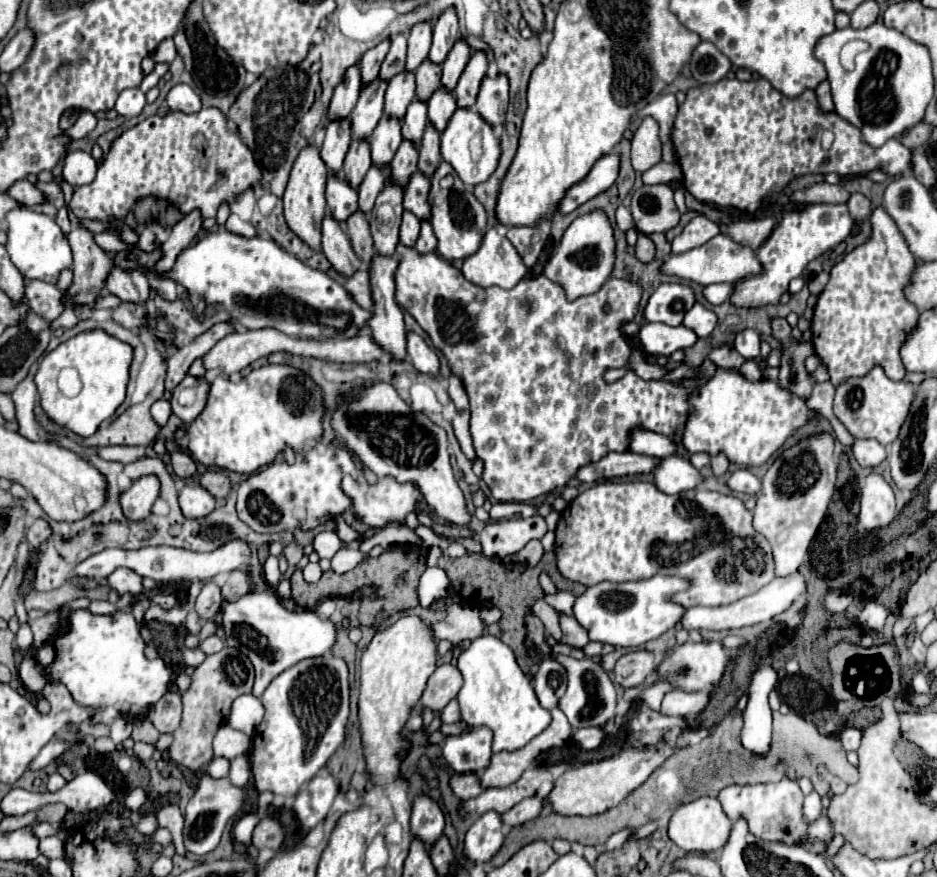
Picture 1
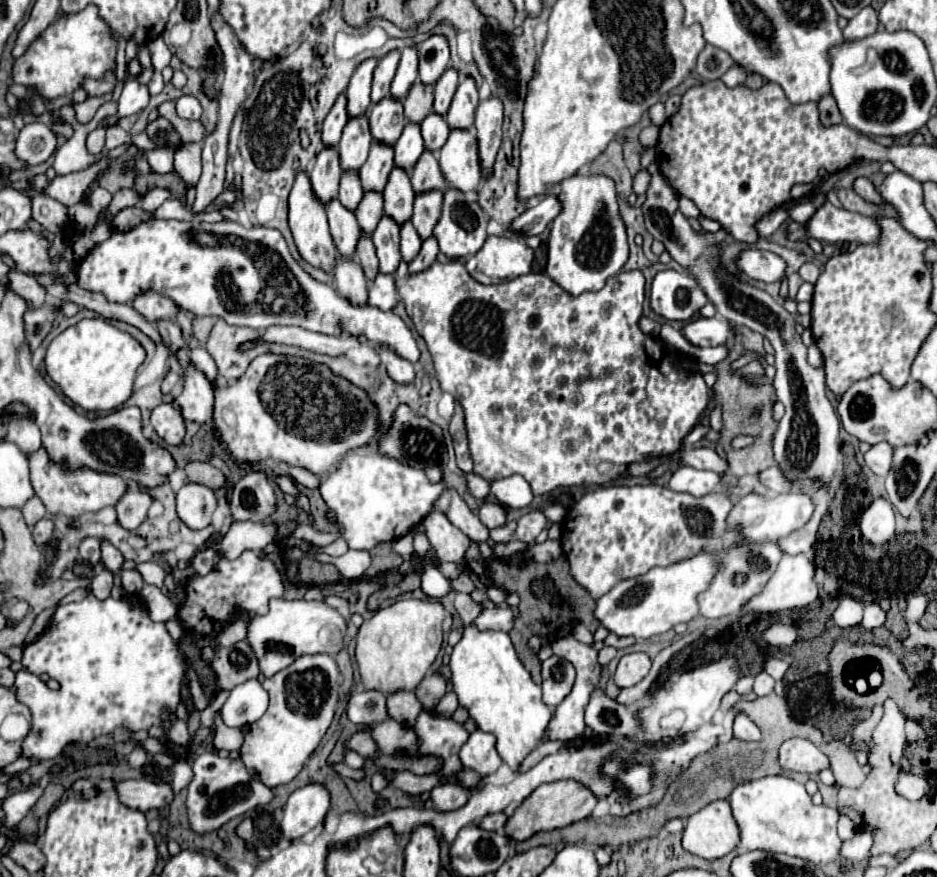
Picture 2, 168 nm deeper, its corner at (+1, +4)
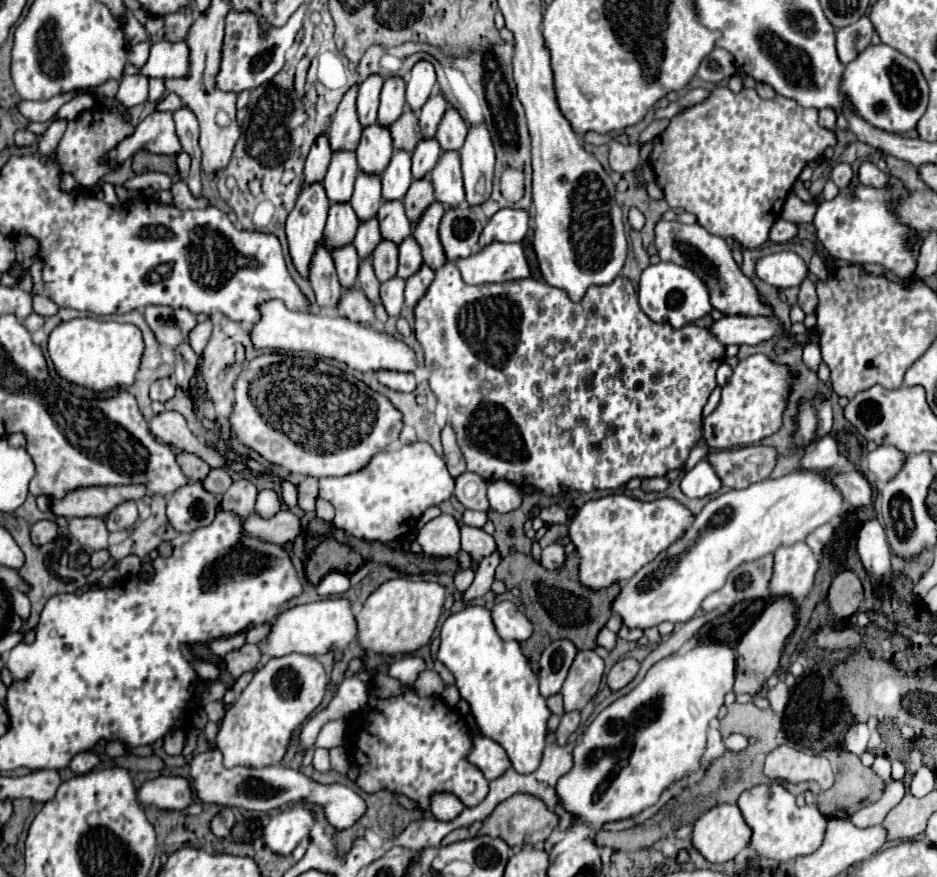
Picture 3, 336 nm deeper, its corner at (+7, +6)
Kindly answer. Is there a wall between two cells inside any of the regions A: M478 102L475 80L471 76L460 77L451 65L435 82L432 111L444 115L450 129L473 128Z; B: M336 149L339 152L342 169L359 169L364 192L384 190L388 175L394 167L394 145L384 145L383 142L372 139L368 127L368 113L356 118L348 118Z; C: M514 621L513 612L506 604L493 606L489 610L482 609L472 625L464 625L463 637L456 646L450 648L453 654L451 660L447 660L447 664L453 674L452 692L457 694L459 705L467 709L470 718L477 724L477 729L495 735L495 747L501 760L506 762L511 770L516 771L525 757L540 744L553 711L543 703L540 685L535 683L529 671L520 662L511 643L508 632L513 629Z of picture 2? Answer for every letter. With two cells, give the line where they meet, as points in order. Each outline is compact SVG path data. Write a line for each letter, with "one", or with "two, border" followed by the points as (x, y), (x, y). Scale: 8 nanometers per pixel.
A: two, border (460, 77), (452, 97), (445, 116)
B: two, border (372, 139), (366, 160), (359, 169)
C: two, border (472, 624), (479, 630), (501, 629), (507, 633)

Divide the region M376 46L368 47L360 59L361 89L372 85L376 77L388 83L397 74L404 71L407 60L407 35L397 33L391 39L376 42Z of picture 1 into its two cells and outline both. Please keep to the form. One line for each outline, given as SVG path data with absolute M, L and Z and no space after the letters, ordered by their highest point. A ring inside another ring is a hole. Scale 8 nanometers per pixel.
M404 32L392 35L390 45L389 52L384 57L379 72L380 80L386 83L404 71L407 60L407 35Z
M390 39L376 42L376 46L368 47L364 56L360 59L358 65L360 67L361 89L372 85L376 77L379 77L382 61L390 49Z

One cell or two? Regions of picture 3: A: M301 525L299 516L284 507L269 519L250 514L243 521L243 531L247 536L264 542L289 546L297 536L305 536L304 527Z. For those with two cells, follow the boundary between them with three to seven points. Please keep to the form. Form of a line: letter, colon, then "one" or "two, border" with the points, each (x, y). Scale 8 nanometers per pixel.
A: one

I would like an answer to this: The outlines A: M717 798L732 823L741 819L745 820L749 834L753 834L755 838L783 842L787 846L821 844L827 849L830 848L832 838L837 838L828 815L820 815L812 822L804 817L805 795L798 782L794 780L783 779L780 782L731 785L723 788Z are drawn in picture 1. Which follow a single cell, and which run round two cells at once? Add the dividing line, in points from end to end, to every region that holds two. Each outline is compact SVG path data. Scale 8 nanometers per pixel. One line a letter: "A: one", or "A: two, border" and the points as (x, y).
A: one

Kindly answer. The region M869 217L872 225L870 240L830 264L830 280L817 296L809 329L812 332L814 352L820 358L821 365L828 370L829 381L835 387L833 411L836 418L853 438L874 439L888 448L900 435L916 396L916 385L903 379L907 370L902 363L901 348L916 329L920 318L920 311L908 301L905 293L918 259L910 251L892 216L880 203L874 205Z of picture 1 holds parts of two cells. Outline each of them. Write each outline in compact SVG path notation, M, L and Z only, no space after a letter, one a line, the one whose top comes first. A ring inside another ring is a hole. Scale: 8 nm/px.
M880 203L874 205L869 217L872 237L842 259L830 264L830 280L817 296L818 301L813 308L814 315L809 328L812 332L811 344L816 356L820 358L821 365L828 370L829 381L834 387L844 384L850 378L866 376L875 366L880 366L888 378L894 381L902 380L907 370L902 363L901 348L916 329L920 318L920 311L908 301L905 293L905 288L917 268L917 257L910 251L892 216Z
M875 366L866 376L850 378L835 387L833 411L853 438L874 439L888 448L900 435L915 396L915 384L904 379L894 381L886 376L880 366Z

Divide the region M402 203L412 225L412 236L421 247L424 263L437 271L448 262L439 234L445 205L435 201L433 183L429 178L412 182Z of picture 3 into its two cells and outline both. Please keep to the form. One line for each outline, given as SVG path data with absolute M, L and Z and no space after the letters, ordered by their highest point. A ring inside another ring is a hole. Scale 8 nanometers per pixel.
M429 178L415 180L411 183L409 191L406 192L402 201L405 214L411 225L417 224L419 217L434 201L435 192Z
M434 201L419 217L417 224L412 225L412 236L421 247L424 263L434 271L448 262L439 234L445 211L445 205Z

